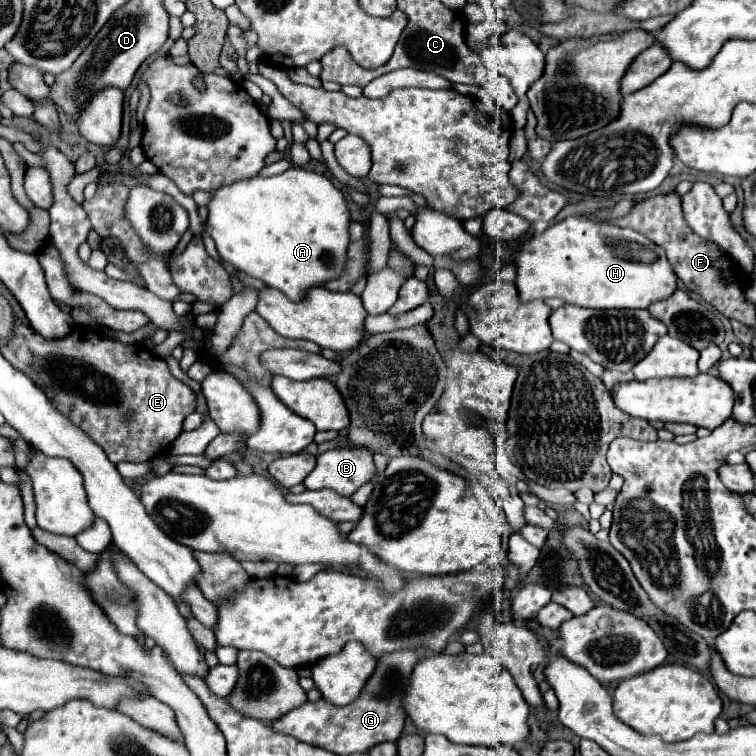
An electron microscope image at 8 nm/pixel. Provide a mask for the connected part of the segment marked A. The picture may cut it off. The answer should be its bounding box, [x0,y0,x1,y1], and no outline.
[205,166,351,302]

